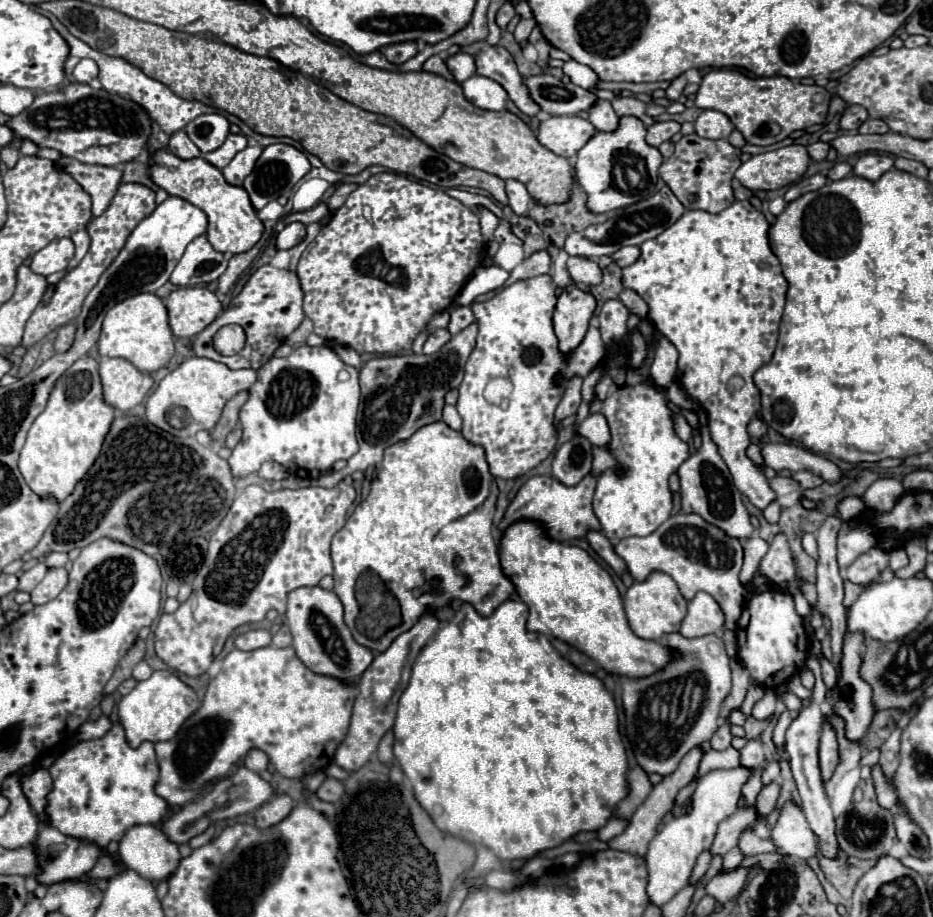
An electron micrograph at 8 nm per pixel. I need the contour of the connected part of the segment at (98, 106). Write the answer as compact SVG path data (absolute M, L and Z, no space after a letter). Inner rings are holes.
M67 84L53 92L41 92L33 104L13 116L7 126L21 140L31 140L39 148L53 148L63 156L83 164L117 166L139 156L151 134L147 112L131 100L105 90L93 90L87 84Z

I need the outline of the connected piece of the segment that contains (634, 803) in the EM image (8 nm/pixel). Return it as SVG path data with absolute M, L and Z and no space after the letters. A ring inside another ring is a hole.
M641 766L631 768L629 774L627 774L627 780L629 780L631 792L629 792L629 796L617 806L617 810L615 810L615 816L621 816L621 818L633 816L633 812L645 802L645 798L649 796L649 792L651 792L651 788L653 788L653 784L649 782L647 772L645 772Z

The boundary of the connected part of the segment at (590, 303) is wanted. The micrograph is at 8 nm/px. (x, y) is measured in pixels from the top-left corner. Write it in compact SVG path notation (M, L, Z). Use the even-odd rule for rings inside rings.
M573 282L567 288L563 288L553 314L553 326L559 338L561 352L573 350L583 340L593 312L595 312L593 294L579 290Z

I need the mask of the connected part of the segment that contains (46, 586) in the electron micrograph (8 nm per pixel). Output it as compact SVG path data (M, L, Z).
M51 568L47 572L47 576L31 592L31 602L35 606L47 604L49 600L59 596L59 592L65 588L65 584L67 584L67 570L65 568Z

